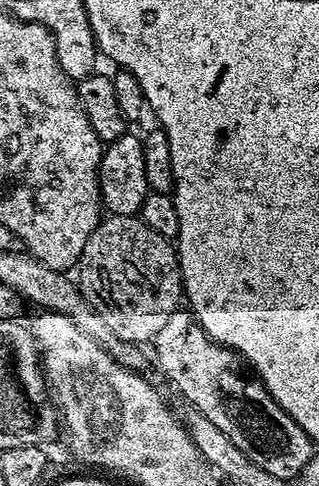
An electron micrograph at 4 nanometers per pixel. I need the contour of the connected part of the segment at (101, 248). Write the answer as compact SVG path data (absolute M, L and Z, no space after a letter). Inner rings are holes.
M108 215L101 218L99 225L90 233L86 249L78 264L78 286L84 299L96 312L101 324L110 329L124 343L151 344L162 333L162 327L172 323L172 314L179 309L184 299L184 278L180 272L180 257L173 240L154 233L150 225L134 215Z

